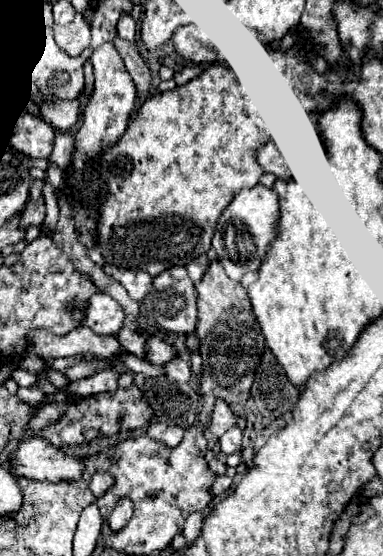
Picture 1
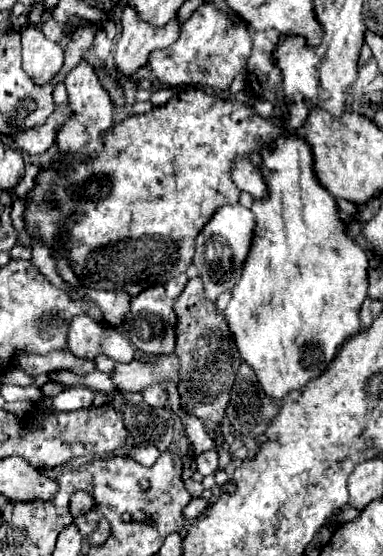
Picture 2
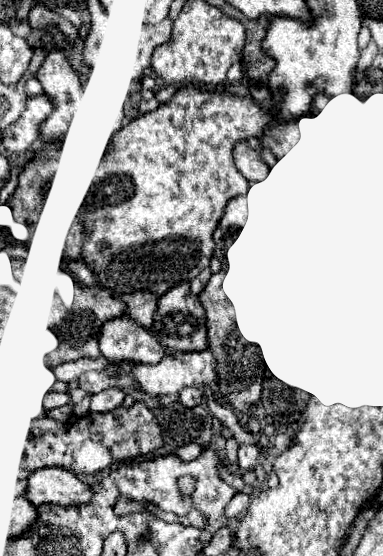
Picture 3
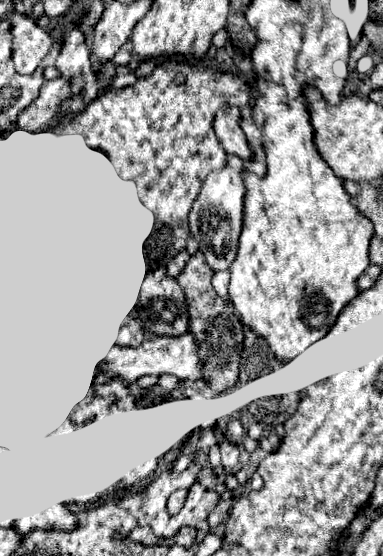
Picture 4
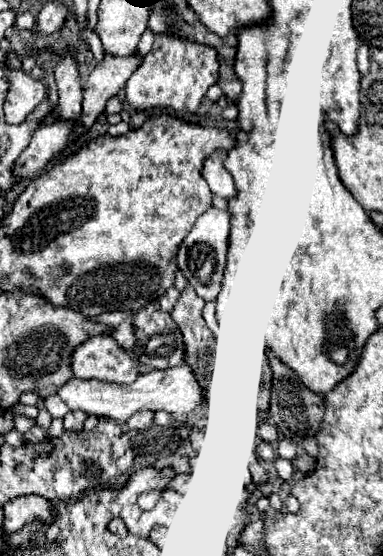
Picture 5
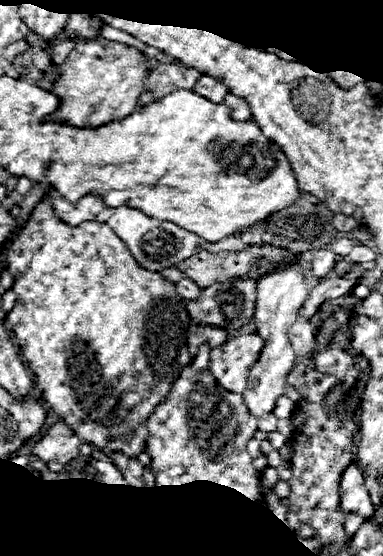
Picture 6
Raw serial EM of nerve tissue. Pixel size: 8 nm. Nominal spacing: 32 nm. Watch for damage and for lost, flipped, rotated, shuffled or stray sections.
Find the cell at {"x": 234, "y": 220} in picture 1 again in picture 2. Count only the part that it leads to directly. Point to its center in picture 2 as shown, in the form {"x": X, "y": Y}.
{"x": 220, "y": 251}

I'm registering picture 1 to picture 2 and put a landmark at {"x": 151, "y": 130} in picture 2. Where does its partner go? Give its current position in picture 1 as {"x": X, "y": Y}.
{"x": 172, "y": 111}

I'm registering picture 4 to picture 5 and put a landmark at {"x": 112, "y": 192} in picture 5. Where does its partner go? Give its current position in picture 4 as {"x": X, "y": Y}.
{"x": 121, "y": 147}

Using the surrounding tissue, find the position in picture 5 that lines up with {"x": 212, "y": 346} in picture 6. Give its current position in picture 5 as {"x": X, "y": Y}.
{"x": 117, "y": 336}

